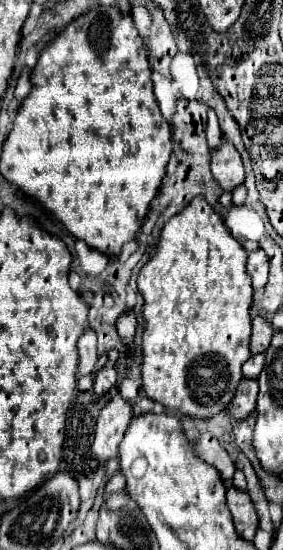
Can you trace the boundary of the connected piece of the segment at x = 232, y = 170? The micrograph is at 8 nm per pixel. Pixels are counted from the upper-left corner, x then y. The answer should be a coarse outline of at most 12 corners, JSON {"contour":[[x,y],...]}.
{"contour":[[233,143],[211,153],[213,177],[229,193],[245,181]]}

